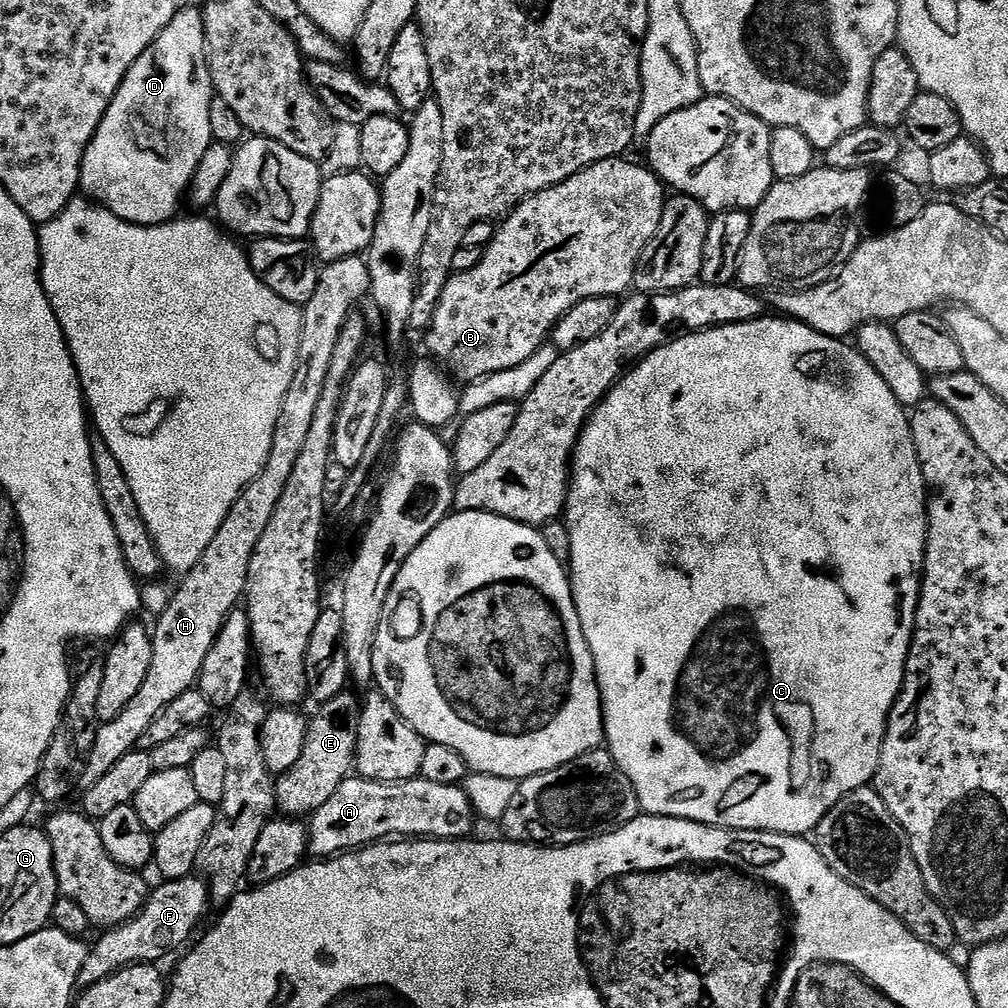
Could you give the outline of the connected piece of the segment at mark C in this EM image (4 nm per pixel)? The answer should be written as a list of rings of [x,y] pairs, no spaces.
[[[765,314],[765,315],[763,315],[763,316],[761,316],[761,317],[760,317],[760,319],[758,319],[758,320],[751,320],[751,321],[750,321],[750,322],[742,322],[742,323],[741,323],[741,324],[724,324],[724,325],[722,325],[722,327],[721,327],[721,328],[705,328],[705,329],[704,329],[704,331],[702,331],[702,332],[685,332],[685,333],[683,333],[683,334],[681,334],[681,335],[679,335],[679,336],[677,336],[677,337],[675,337],[675,338],[673,338],[673,339],[671,339],[671,340],[669,340],[669,341],[668,341],[668,343],[666,343],[666,344],[663,344],[663,345],[662,345],[662,347],[661,347],[661,348],[655,348],[655,350],[653,350],[653,352],[649,352],[649,353],[648,353],[648,355],[647,355],[647,356],[645,356],[645,357],[644,357],[644,359],[642,359],[642,360],[637,360],[637,361],[636,361],[636,363],[635,363],[635,364],[633,364],[633,365],[631,365],[631,367],[629,367],[629,368],[628,368],[628,369],[627,369],[627,371],[625,371],[625,372],[624,372],[624,373],[623,373],[623,375],[621,375],[621,377],[620,377],[620,379],[619,379],[619,380],[617,380],[617,381],[616,381],[616,384],[615,384],[615,385],[614,385],[614,386],[613,386],[613,388],[612,388],[612,389],[610,389],[610,390],[609,390],[609,391],[608,391],[608,392],[607,392],[607,393],[606,393],[606,394],[605,394],[605,395],[604,395],[604,400],[603,400],[603,401],[602,401],[602,403],[600,403],[600,404],[599,404],[599,406],[598,406],[598,407],[597,407],[597,408],[595,408],[595,409],[594,409],[594,410],[593,410],[593,411],[592,411],[592,415],[591,415],[591,416],[589,416],[589,418],[588,418],[588,423],[587,423],[587,424],[585,424],[585,425],[584,425],[584,429],[582,429],[582,431],[581,431],[581,432],[580,432],[580,438],[579,438],[579,440],[577,440],[577,441],[576,441],[576,451],[575,451],[575,452],[573,452],[573,454],[572,454],[572,463],[571,463],[571,465],[570,465],[570,483],[569,483],[569,486],[568,486],[568,502],[567,502],[567,504],[565,504],[565,506],[564,506],[564,514],[563,514],[563,517],[562,517],[562,520],[563,520],[563,522],[564,522],[564,524],[566,524],[566,525],[567,525],[567,528],[568,528],[568,530],[569,530],[569,536],[570,536],[570,554],[571,554],[571,555],[572,555],[572,562],[571,562],[571,565],[570,565],[570,579],[571,579],[571,582],[572,582],[572,597],[573,597],[573,598],[574,598],[574,606],[575,606],[575,607],[576,607],[576,609],[577,609],[577,610],[578,610],[578,618],[579,618],[579,619],[580,619],[580,621],[581,621],[581,622],[582,622],[582,634],[586,634],[586,642],[587,642],[587,643],[588,643],[588,645],[589,645],[589,646],[590,646],[590,654],[591,654],[591,655],[592,655],[592,657],[593,657],[593,658],[594,658],[594,666],[595,666],[595,667],[596,667],[596,680],[597,680],[597,681],[598,681],[598,683],[600,683],[600,699],[601,699],[601,701],[602,701],[602,703],[603,703],[603,706],[604,706],[604,740],[605,740],[605,741],[606,741],[606,747],[607,747],[607,749],[608,749],[608,751],[609,751],[609,752],[611,752],[611,753],[612,753],[612,757],[613,757],[613,758],[614,758],[614,762],[615,762],[615,763],[616,763],[616,765],[618,765],[618,767],[619,767],[619,768],[620,768],[620,773],[621,773],[621,774],[622,774],[622,775],[624,775],[624,776],[625,776],[625,777],[626,777],[626,778],[627,778],[627,779],[628,779],[628,781],[629,781],[629,782],[630,782],[630,783],[632,783],[632,784],[633,784],[633,786],[635,786],[635,787],[636,787],[636,793],[637,793],[637,794],[638,794],[638,802],[639,802],[639,803],[640,803],[640,806],[641,806],[641,809],[643,809],[643,811],[644,811],[644,812],[645,812],[645,813],[647,813],[647,815],[649,815],[649,816],[673,816],[673,817],[674,817],[674,818],[682,818],[682,819],[683,819],[683,820],[693,820],[693,821],[694,821],[694,822],[698,822],[698,823],[699,823],[699,824],[708,824],[708,825],[710,825],[710,826],[711,826],[711,827],[712,827],[712,828],[733,828],[733,829],[734,829],[734,830],[750,830],[750,831],[751,831],[751,832],[777,832],[777,833],[778,833],[778,834],[786,834],[786,835],[787,835],[787,836],[802,836],[802,837],[807,837],[807,836],[808,836],[808,835],[809,835],[809,834],[812,834],[812,833],[815,833],[815,830],[816,830],[816,827],[817,827],[817,826],[818,826],[818,825],[819,825],[819,824],[820,824],[820,823],[821,823],[821,822],[822,822],[822,818],[826,818],[826,814],[827,814],[827,813],[828,813],[828,811],[830,811],[830,810],[831,810],[831,808],[832,808],[832,807],[834,807],[834,805],[835,805],[835,804],[837,804],[837,802],[839,802],[839,801],[840,801],[840,800],[841,800],[841,798],[843,798],[843,797],[844,797],[844,796],[845,796],[845,795],[846,795],[846,794],[850,794],[850,793],[851,793],[851,792],[853,792],[853,791],[854,791],[854,790],[858,790],[858,789],[859,789],[859,788],[862,788],[862,787],[865,787],[865,786],[868,786],[868,785],[871,785],[871,784],[872,784],[872,783],[873,783],[873,780],[874,780],[874,777],[875,777],[875,774],[876,774],[876,771],[877,771],[877,770],[878,770],[878,762],[879,762],[879,761],[880,761],[880,751],[881,751],[881,750],[882,750],[882,742],[883,742],[883,741],[884,741],[884,727],[885,727],[885,726],[887,726],[887,725],[888,725],[888,715],[889,715],[889,714],[890,714],[890,713],[892,713],[892,707],[893,707],[893,706],[894,706],[894,702],[895,702],[895,701],[896,701],[896,695],[898,695],[898,694],[899,694],[899,693],[900,693],[900,687],[901,687],[901,686],[902,686],[902,682],[903,682],[903,681],[904,681],[904,667],[905,667],[905,666],[906,666],[906,662],[907,662],[907,661],[908,661],[908,651],[909,651],[909,650],[910,650],[910,646],[911,646],[911,645],[912,645],[912,631],[913,631],[913,630],[914,630],[914,626],[915,626],[915,625],[916,625],[916,607],[917,607],[917,606],[918,606],[918,602],[919,602],[919,601],[920,601],[920,582],[921,582],[921,579],[922,579],[922,577],[923,577],[923,575],[924,575],[924,551],[925,551],[925,550],[926,550],[926,538],[927,538],[927,537],[928,537],[928,487],[927,487],[927,486],[925,486],[925,484],[924,484],[924,475],[923,475],[923,474],[922,474],[922,466],[921,466],[921,465],[920,465],[920,463],[919,463],[919,462],[918,462],[918,454],[917,454],[917,453],[916,453],[916,451],[915,451],[915,450],[914,450],[914,438],[913,438],[913,437],[912,437],[912,422],[911,422],[911,419],[910,419],[910,416],[909,416],[909,413],[908,413],[908,412],[907,412],[907,411],[906,411],[906,410],[905,410],[905,408],[903,408],[903,407],[902,407],[902,406],[901,406],[901,405],[900,405],[900,403],[899,403],[899,402],[898,402],[898,398],[894,398],[894,394],[893,394],[893,392],[892,392],[892,391],[890,391],[890,386],[886,386],[886,382],[882,382],[882,374],[878,374],[878,370],[874,370],[874,366],[870,366],[870,362],[866,362],[866,358],[865,358],[865,357],[864,357],[864,355],[863,355],[863,354],[861,354],[861,352],[860,352],[860,349],[859,349],[859,348],[857,348],[857,347],[855,347],[855,346],[853,346],[853,345],[852,345],[852,344],[851,344],[851,343],[848,343],[848,342],[845,342],[845,341],[844,341],[844,340],[843,340],[843,339],[840,339],[840,338],[837,338],[837,337],[835,337],[835,336],[827,336],[827,335],[826,335],[826,334],[822,334],[822,333],[821,333],[821,332],[819,332],[819,331],[818,331],[818,330],[814,330],[814,329],[813,329],[813,328],[811,328],[811,327],[810,327],[810,326],[806,326],[806,325],[805,325],[805,324],[802,324],[802,323],[800,323],[800,321],[799,321],[799,320],[794,320],[794,319],[791,319],[791,318],[785,318],[785,317],[783,317],[783,316],[781,316],[781,315],[779,315],[779,314]]]

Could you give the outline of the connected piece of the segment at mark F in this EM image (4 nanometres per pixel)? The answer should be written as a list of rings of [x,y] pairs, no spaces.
[[[199,875],[160,882],[157,888],[155,885],[151,889],[143,912],[133,920],[99,933],[100,941],[91,945],[84,969],[80,971],[79,983],[84,986],[97,984],[99,980],[121,972],[131,964],[161,962],[160,960],[166,959],[171,952],[178,951],[180,947],[183,949],[193,939],[192,931],[199,926],[207,908],[210,908],[208,885]]]

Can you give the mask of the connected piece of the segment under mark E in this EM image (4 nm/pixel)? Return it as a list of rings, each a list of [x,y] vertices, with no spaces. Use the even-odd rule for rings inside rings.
[[[345,690],[338,693],[334,698],[327,700],[325,704],[319,705],[316,713],[310,716],[308,720],[308,729],[306,730],[306,742],[302,746],[302,754],[290,770],[279,773],[275,777],[276,785],[276,808],[279,815],[284,818],[308,818],[312,813],[318,810],[318,806],[323,806],[327,799],[342,786],[344,780],[349,779],[350,773],[354,768],[356,758],[356,731],[360,721],[361,701],[356,700],[357,693],[352,690]]]

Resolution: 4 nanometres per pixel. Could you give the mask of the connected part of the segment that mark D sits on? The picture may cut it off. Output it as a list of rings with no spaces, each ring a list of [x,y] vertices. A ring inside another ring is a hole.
[[[184,6],[176,11],[170,26],[166,26],[166,30],[162,30],[162,34],[158,34],[158,38],[144,51],[142,58],[138,58],[134,62],[134,66],[130,66],[122,86],[118,86],[118,90],[114,94],[114,98],[94,134],[94,138],[90,142],[90,146],[84,151],[84,157],[80,163],[80,192],[87,199],[103,206],[118,218],[122,218],[131,224],[154,226],[155,224],[169,223],[177,215],[176,207],[179,206],[180,200],[182,204],[185,199],[188,186],[202,162],[202,154],[206,154],[206,150],[214,142],[210,130],[210,106],[213,99],[212,75],[204,59],[204,13],[199,7],[187,8],[187,6]]]

